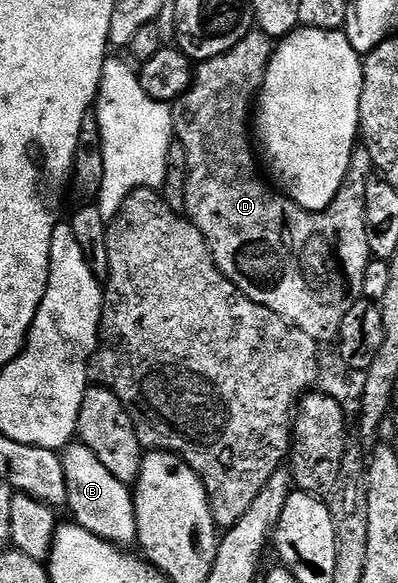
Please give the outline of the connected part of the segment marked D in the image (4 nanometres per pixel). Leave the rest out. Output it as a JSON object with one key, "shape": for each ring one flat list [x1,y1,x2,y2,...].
{"shape":[[258,28,252,29,245,38,238,40,238,44,234,44,234,48,230,48,230,52,222,52,222,56,214,56,210,60,199,63,195,67,192,75,190,88,181,98,177,98,172,106,172,129,174,131,174,138,179,145,183,146,188,157,188,179,186,180,186,204,184,205,184,210,186,211,188,221,196,225,198,232,202,232,202,236,212,253,212,259,216,261,217,268,251,302,254,304,262,304,262,308,270,308,270,312,282,316,290,325,296,326,302,332,306,332,306,336,313,338,317,344,324,344,324,342,330,341,331,338,333,341,339,335,340,329,342,328,342,320,346,320,346,312,350,312,350,308,354,308,354,304,364,298,362,279,366,277,366,264,372,258,370,244,366,244,366,184,374,177,372,153,368,151,367,145,357,145,356,151,352,154,352,159,350,160,350,168,346,172,346,180,342,184,338,196,334,196,334,200,324,210,300,209,291,198,285,196,283,193,277,192,267,181,264,183,256,175,256,162,252,159,254,142,250,137,250,111,253,109,262,84,264,83,264,77,272,59,273,49,273,39,266,37]]}

